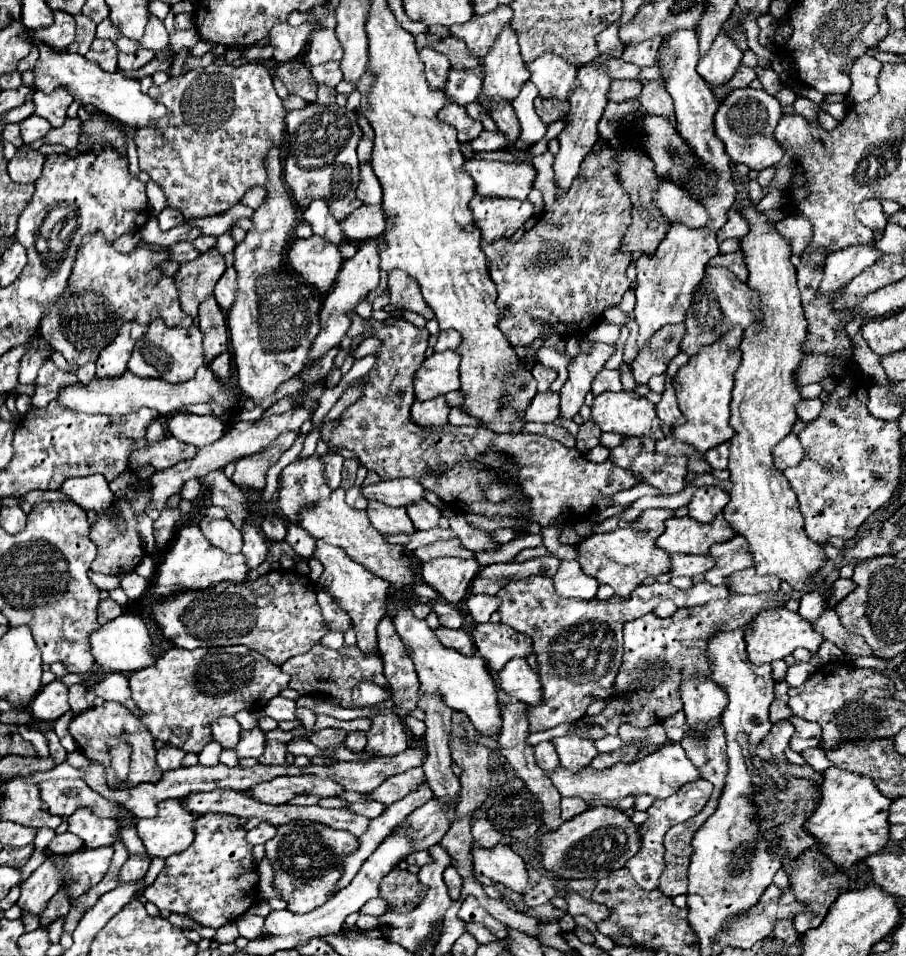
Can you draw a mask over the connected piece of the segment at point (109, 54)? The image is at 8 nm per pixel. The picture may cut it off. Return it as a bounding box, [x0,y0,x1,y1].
[86,38,118,72]

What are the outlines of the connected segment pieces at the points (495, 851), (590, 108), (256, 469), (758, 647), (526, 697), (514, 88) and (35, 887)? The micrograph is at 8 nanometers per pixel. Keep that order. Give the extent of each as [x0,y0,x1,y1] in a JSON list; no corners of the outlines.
[[472,844,528,894],[552,66,610,190],[232,430,300,490],[746,608,824,666],[498,658,542,704],[476,26,530,110],[18,858,62,916]]

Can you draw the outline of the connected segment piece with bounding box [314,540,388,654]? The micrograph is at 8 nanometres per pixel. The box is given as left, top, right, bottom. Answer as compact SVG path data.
M316 540L314 558L318 558L324 564L324 572L318 580L318 588L328 592L338 602L338 606L352 618L352 624L356 628L358 648L366 650L366 654L378 654L376 626L378 626L382 614L386 612L386 592L388 592L386 582L382 582L382 578L370 574L370 570L366 570L364 566L350 560L344 550L338 550L336 546L330 546L322 540Z

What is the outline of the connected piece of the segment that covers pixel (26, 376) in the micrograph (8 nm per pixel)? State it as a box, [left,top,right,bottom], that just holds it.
[20,348,52,384]

